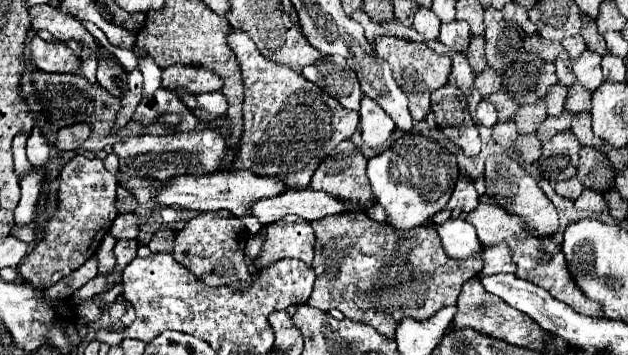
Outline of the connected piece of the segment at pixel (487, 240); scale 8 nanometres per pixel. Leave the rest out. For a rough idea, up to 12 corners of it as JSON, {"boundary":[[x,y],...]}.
{"boundary":[[484,203],[466,215],[484,247],[506,243],[516,275],[582,315],[600,317],[570,283],[552,239]]}

